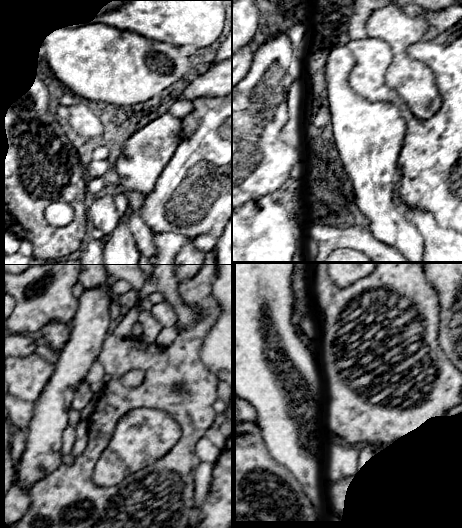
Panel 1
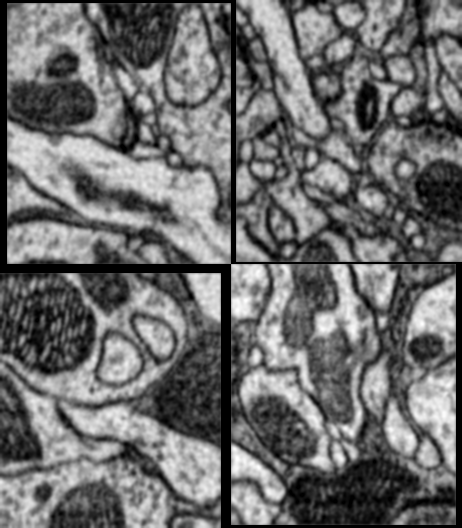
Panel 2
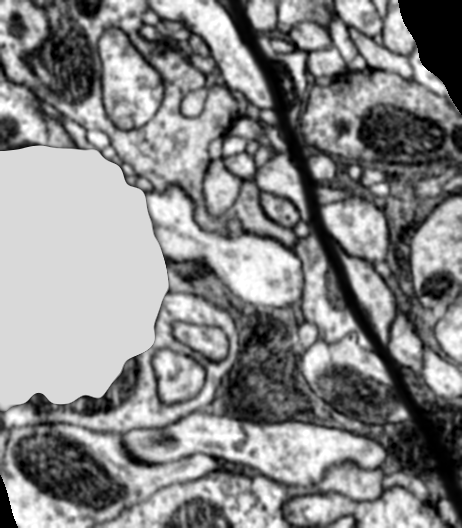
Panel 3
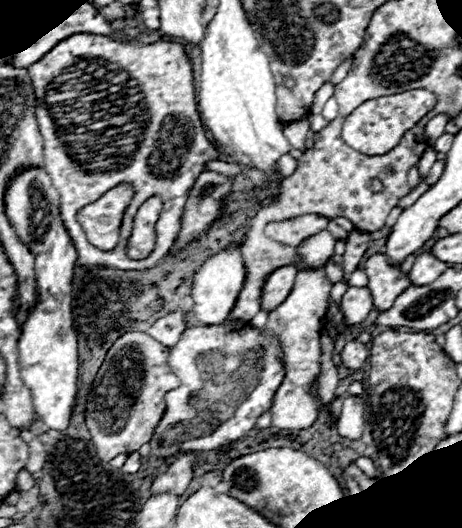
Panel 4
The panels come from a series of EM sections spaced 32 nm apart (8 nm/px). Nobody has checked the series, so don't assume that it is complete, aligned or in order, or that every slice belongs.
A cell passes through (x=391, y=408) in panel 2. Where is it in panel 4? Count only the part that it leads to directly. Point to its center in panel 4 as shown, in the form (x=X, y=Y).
(x=158, y=512)

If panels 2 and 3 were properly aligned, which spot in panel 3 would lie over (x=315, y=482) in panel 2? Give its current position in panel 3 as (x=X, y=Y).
(x=410, y=433)

